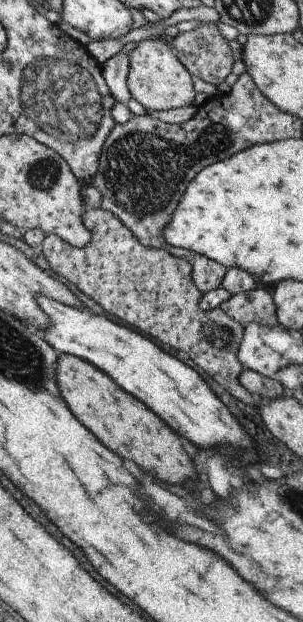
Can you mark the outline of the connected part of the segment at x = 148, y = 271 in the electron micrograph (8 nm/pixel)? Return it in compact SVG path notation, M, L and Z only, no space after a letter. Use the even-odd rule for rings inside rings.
M93 208L83 213L83 224L90 230L92 239L86 247L77 248L56 234L47 234L41 245L44 257L47 259L54 273L62 275L66 281L74 283L82 293L92 297L110 315L116 319L132 325L138 331L145 331L152 335L152 339L170 345L174 349L192 351L196 345L200 345L200 351L212 351L206 353L206 359L202 357L202 367L206 373L218 381L228 393L238 397L242 403L252 405L252 394L240 383L243 365L237 358L240 342L243 338L244 327L235 319L230 319L223 311L214 308L216 315L210 315L210 311L202 311L199 306L200 297L203 293L196 287L192 279L192 264L186 258L174 257L166 250L144 247L139 239L112 213L102 208Z

